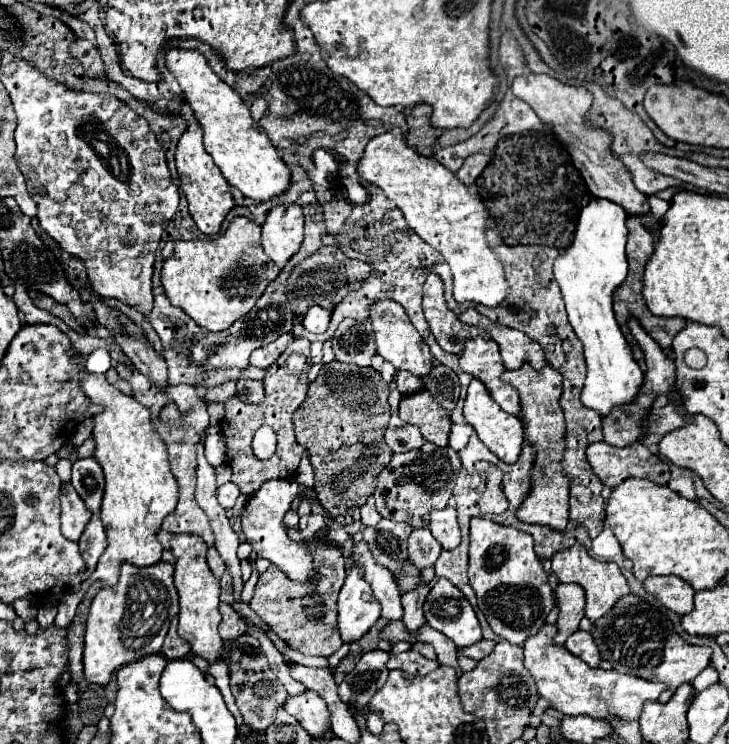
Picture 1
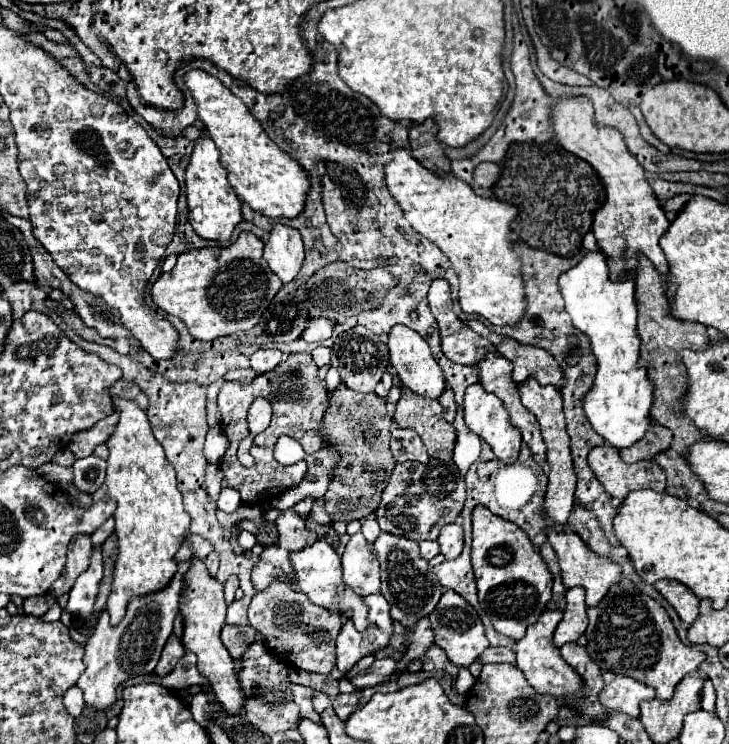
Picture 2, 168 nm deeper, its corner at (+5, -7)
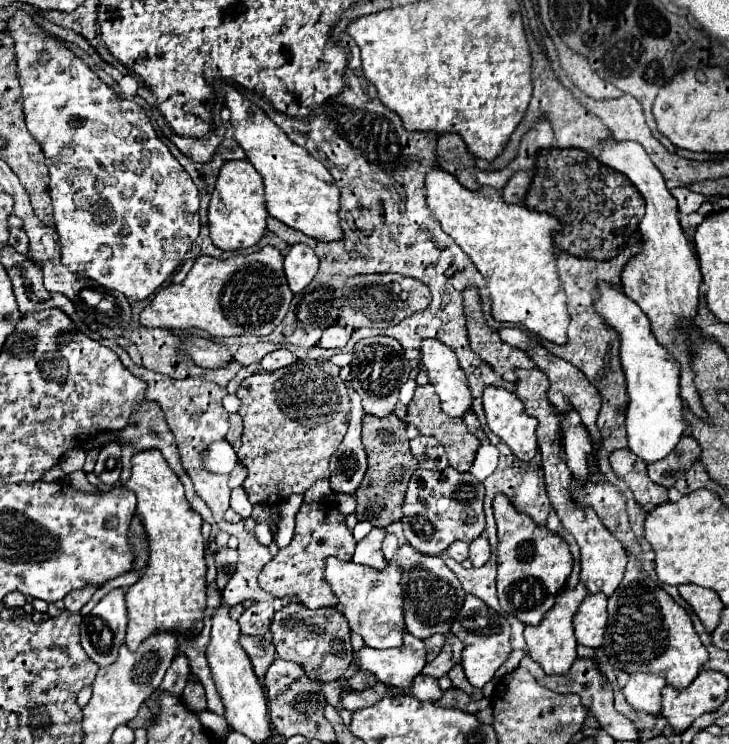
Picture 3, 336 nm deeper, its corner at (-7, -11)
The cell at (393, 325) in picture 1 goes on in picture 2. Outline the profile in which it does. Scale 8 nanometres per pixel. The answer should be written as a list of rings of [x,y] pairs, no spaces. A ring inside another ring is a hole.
[[[394,325],[392,331],[388,333],[388,351],[390,351],[390,365],[398,371],[398,377],[402,385],[412,389],[418,395],[438,399],[440,393],[444,391],[444,373],[440,371],[436,359],[430,353],[428,343],[410,327],[406,325]]]

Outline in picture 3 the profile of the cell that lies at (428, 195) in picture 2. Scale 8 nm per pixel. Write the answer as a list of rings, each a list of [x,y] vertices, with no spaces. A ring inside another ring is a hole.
[[[432,169],[426,175],[426,201],[444,231],[464,249],[478,271],[486,277],[494,319],[522,325],[530,333],[556,345],[566,345],[570,337],[570,311],[558,277],[558,251],[552,243],[552,233],[558,233],[562,223],[548,213],[506,203],[500,191],[492,187],[468,191],[456,181],[456,177],[442,169]]]

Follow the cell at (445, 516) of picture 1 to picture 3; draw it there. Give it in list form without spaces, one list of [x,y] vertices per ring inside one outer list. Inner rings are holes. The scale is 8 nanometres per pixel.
[[[480,537],[480,539],[474,539],[474,541],[472,541],[472,555],[470,555],[470,561],[472,561],[474,567],[486,565],[488,559],[490,559],[490,555],[492,555],[492,549],[490,549],[488,539]]]

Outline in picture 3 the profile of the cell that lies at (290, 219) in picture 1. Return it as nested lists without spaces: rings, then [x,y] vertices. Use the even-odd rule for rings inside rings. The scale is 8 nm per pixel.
[[[292,245],[284,257],[284,271],[292,293],[300,293],[318,273],[318,257],[306,245]]]

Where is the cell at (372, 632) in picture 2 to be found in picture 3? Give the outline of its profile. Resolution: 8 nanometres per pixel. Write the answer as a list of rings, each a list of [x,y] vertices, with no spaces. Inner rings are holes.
[[[404,633],[404,647],[400,649],[370,649],[364,647],[358,655],[358,669],[374,673],[384,685],[410,687],[414,677],[426,665],[426,647],[422,639]]]

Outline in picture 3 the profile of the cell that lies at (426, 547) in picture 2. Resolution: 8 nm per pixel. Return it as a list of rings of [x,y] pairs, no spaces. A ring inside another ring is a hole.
[[[456,541],[456,543],[452,543],[452,547],[446,549],[446,553],[452,559],[456,559],[458,563],[462,563],[462,561],[468,559],[468,551],[470,551],[470,543],[468,541]]]

